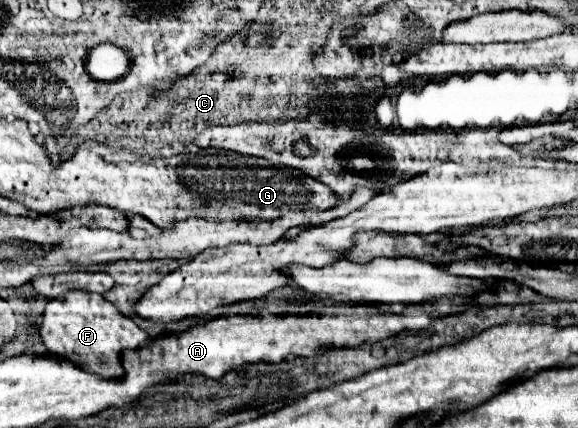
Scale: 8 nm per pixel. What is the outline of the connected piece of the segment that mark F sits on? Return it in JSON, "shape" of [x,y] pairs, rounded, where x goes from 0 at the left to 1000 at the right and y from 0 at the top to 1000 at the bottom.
{"shape":[[[130,678],[112,701],[81,701],[78,729],[71,734],[67,780],[81,818],[95,832],[116,832],[123,841],[154,855],[157,869],[168,869],[182,883],[209,879],[209,822],[216,813],[240,813],[258,799],[251,771],[244,771],[227,738],[216,738],[202,715],[182,701],[175,687]]]}

